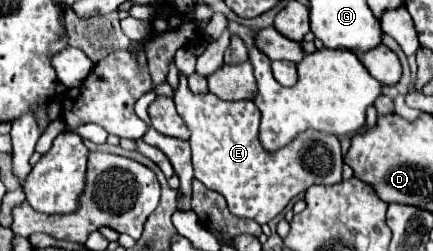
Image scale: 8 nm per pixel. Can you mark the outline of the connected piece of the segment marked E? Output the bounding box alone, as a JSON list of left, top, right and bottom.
[174,77,342,225]

